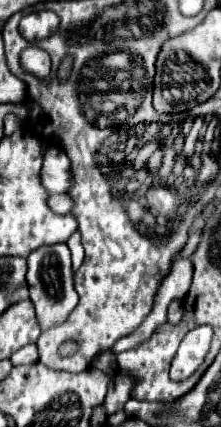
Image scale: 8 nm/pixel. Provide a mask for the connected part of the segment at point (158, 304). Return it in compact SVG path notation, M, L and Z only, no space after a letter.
M176 259L174 265L172 265L172 271L170 271L170 277L164 279L162 287L158 289L158 295L156 295L156 301L154 301L154 307L152 307L152 313L146 317L144 321L144 329L138 329L136 333L132 333L130 337L124 337L120 339L112 351L114 353L122 353L122 351L128 351L132 349L134 345L140 345L144 343L148 337L154 335L154 329L164 325L166 323L166 309L168 305L174 301L174 299L184 299L188 289L190 289L190 283L192 283L192 273L190 273L190 259Z

